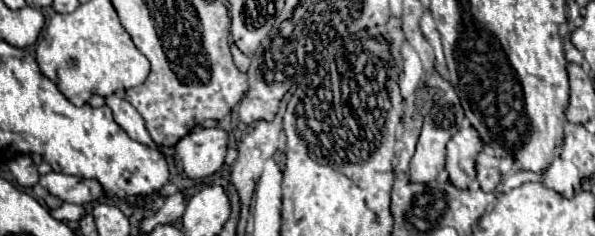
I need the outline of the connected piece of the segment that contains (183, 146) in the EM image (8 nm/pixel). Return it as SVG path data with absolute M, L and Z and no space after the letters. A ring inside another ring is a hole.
M194 129L176 143L176 155L182 161L188 179L214 175L226 157L228 133L222 129Z

